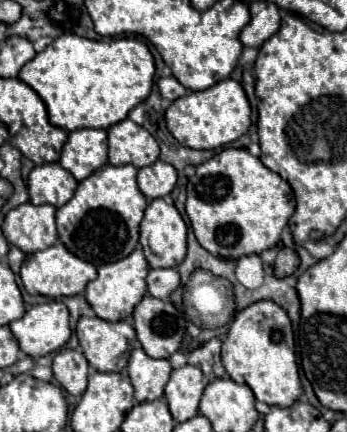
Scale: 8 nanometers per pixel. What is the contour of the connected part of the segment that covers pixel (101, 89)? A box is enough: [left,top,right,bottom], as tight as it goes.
[19,34,155,132]

